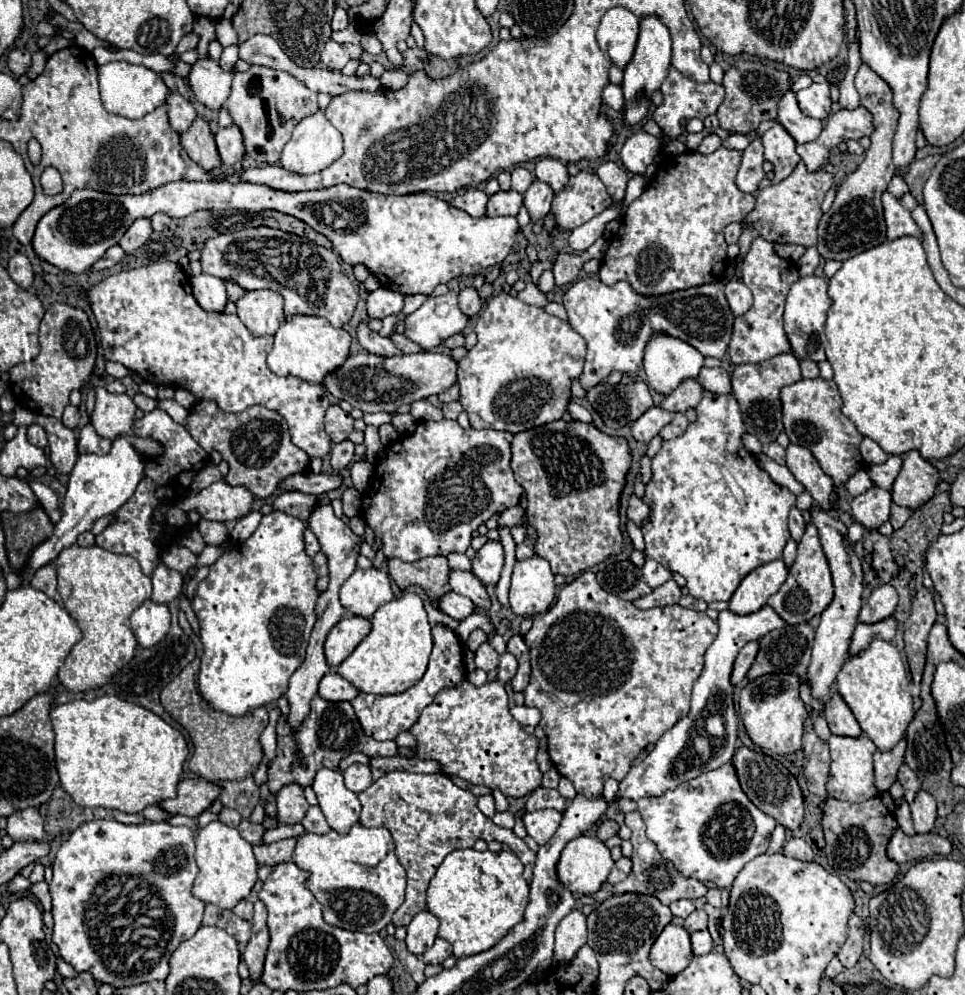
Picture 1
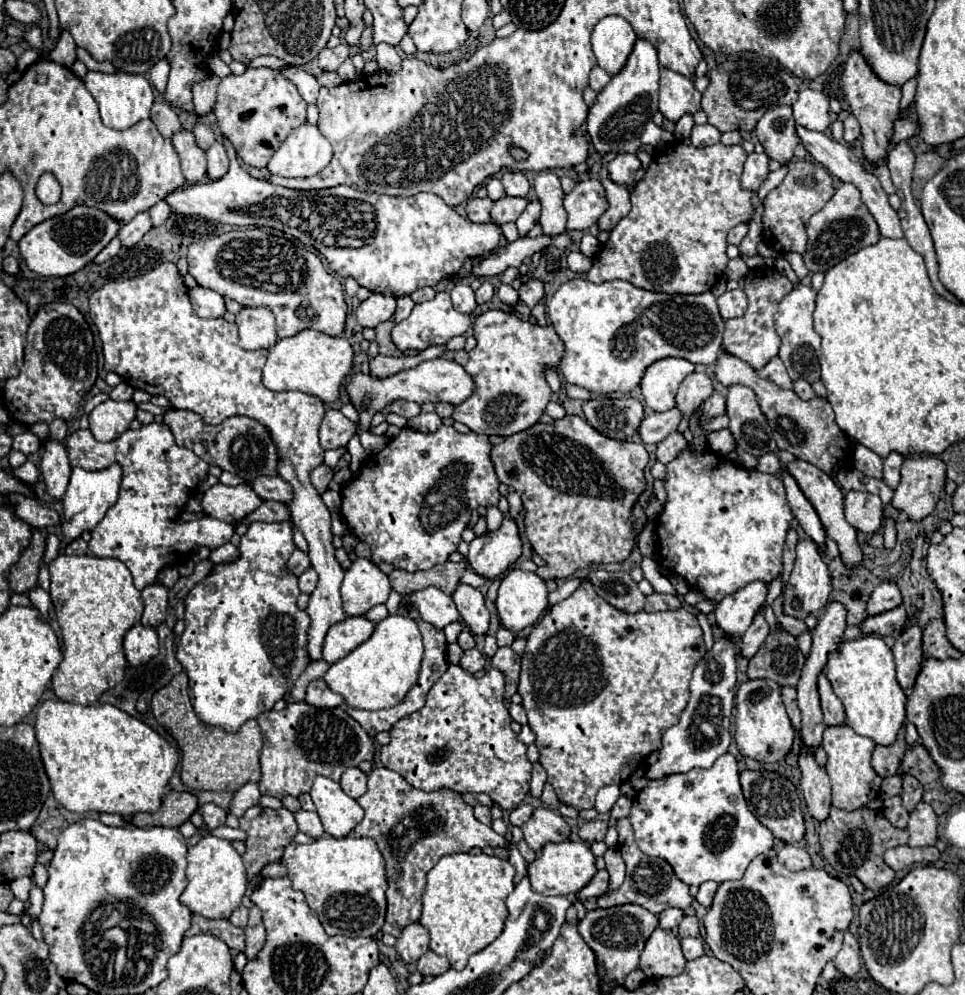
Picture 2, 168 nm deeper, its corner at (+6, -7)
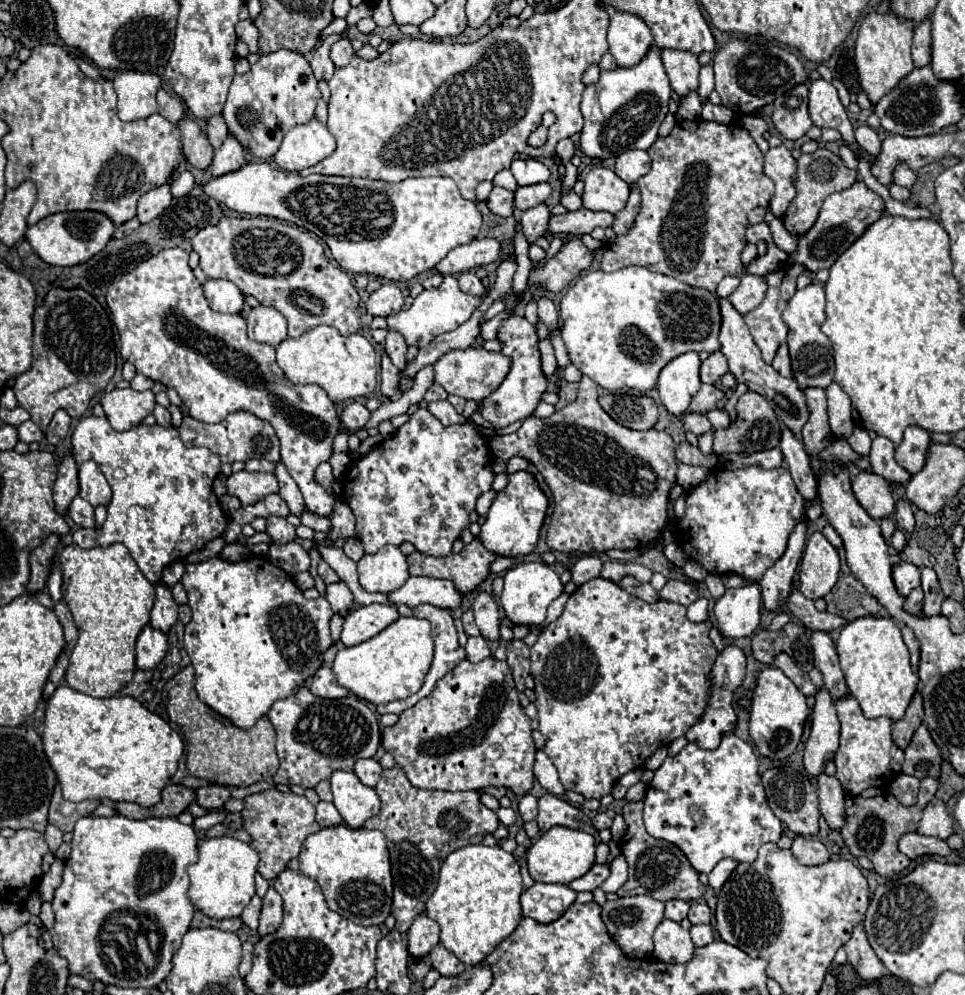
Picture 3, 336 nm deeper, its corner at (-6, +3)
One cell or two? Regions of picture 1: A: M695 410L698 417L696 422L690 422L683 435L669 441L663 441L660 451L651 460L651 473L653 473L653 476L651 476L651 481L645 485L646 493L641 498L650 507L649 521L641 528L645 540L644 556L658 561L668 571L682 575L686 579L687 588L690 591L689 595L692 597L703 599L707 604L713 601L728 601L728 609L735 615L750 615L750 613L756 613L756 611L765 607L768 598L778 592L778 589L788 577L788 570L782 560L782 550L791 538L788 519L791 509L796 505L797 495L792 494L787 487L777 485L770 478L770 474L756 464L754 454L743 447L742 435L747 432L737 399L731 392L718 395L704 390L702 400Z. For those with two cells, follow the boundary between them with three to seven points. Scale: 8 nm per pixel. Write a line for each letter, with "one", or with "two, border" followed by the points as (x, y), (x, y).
A: two, border (781, 560), (779, 558), (771, 560), (754, 568), (737, 585), (729, 600)

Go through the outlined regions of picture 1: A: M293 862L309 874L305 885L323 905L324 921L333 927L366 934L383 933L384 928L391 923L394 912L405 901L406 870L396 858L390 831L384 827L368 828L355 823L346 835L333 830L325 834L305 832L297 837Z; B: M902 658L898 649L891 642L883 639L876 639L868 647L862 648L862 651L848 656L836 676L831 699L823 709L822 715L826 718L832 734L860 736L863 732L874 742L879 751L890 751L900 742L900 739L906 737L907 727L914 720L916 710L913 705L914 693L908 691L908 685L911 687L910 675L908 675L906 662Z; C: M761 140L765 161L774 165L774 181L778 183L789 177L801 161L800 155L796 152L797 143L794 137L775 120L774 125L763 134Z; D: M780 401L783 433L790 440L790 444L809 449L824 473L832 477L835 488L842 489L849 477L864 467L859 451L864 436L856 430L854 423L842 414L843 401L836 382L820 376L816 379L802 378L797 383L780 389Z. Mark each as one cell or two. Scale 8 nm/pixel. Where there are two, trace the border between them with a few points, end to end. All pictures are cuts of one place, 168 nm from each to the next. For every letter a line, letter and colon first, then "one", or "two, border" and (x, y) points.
A: one
B: two, border (834, 689), (843, 698), (862, 731)
C: one
D: one

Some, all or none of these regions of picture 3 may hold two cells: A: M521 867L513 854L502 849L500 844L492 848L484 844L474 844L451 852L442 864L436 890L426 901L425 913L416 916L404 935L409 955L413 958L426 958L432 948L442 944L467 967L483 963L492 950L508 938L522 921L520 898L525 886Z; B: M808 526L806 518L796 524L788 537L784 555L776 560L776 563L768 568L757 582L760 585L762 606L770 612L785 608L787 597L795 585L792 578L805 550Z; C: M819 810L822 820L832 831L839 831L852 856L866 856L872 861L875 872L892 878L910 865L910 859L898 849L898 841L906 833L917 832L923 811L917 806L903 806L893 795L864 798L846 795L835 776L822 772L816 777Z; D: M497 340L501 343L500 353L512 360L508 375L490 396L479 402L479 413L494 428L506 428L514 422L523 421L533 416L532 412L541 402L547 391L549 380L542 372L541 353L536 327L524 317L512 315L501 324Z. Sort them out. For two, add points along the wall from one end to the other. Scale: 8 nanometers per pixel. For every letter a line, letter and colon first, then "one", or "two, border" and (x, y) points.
A: two, border (425, 912), (439, 925), (439, 943)
B: one
C: two, border (846, 795), (844, 797), (845, 823), (838, 830)
D: one

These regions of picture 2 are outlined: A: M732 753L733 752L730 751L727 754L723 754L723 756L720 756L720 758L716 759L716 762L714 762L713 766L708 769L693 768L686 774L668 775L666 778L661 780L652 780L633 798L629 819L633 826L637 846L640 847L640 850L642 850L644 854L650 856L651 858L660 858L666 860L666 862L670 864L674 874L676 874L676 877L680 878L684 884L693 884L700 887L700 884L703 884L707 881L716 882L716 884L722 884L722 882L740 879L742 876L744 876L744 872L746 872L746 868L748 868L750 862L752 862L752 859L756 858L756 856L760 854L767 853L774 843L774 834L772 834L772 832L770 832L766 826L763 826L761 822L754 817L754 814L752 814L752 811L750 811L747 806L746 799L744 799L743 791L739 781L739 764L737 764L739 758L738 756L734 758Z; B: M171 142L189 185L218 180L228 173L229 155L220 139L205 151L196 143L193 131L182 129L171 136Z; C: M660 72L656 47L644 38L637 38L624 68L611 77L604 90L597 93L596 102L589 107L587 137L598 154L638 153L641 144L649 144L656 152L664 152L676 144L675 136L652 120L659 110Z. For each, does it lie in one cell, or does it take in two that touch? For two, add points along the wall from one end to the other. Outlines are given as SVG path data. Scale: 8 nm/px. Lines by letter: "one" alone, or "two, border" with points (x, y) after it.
A: one
B: two, border (206, 151), (206, 176), (208, 179)
C: one

